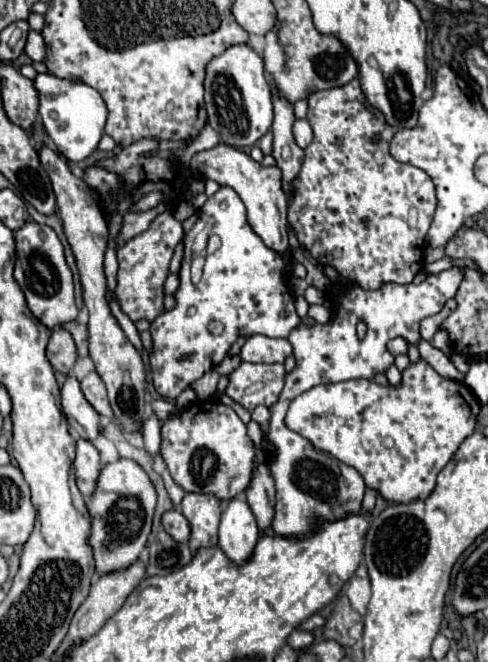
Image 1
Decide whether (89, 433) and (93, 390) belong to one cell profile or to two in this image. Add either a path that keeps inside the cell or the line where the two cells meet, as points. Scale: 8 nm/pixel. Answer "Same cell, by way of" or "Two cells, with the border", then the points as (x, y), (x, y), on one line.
Two cells, with the border (80, 382), (84, 397), (99, 413), (101, 418)

